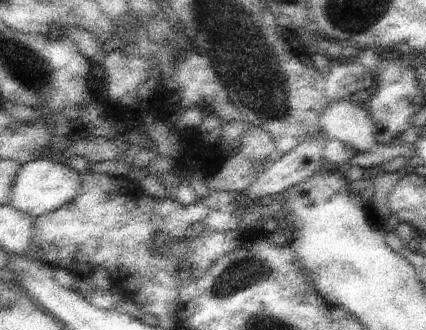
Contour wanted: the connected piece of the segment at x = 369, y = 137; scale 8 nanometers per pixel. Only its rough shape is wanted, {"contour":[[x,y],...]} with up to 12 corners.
{"contour":[[334,100],[320,126],[356,152],[376,146],[365,104]]}

